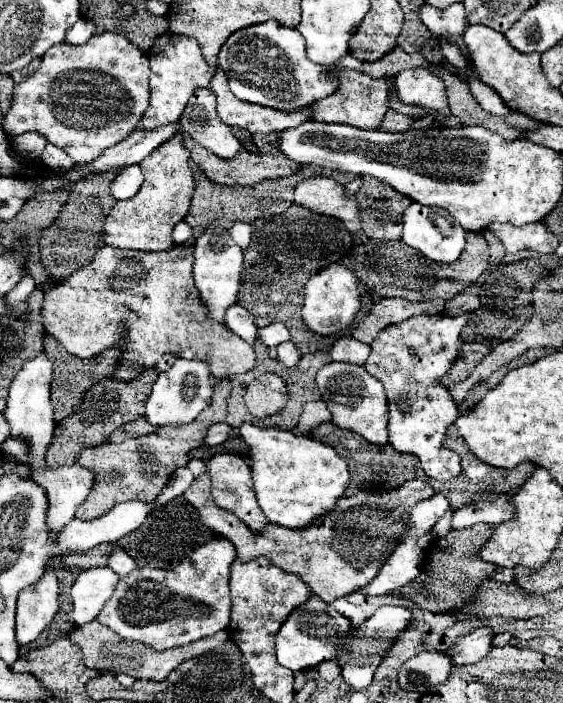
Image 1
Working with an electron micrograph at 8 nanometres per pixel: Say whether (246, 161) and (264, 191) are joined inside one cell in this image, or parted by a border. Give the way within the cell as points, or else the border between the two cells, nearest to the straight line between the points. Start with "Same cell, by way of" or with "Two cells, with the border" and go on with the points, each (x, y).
Two cells, with the border (212, 180), (214, 180), (214, 183), (226, 184), (230, 187), (236, 187), (236, 185), (254, 186), (265, 180), (289, 177), (299, 172)

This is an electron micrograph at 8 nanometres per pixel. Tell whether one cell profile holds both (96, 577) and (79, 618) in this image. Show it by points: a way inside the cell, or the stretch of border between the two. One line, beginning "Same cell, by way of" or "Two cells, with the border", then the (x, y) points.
Same cell, by way of (85, 597)

